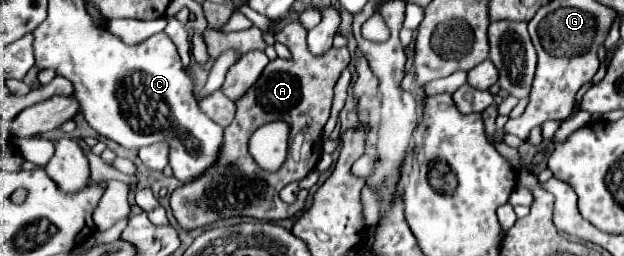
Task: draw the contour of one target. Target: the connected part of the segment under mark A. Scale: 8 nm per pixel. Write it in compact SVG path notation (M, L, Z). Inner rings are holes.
M295 20L285 24L275 40L285 44L293 58L291 60L273 60L263 70L261 78L251 86L251 90L237 102L237 116L225 130L225 144L219 156L219 162L203 174L203 178L183 184L171 194L171 210L177 218L179 226L185 230L193 230L199 226L209 226L223 218L255 218L255 220L281 220L295 216L307 200L307 190L299 192L293 204L285 204L279 198L279 190L295 180L303 180L313 166L317 164L321 152L321 130L329 118L333 88L339 80L341 72L349 66L349 50L347 48L331 48L323 56L313 56L307 50L307 30L305 26ZM321 100L321 112L319 112ZM281 118L291 126L291 152L283 168L275 174L261 170L251 162L247 154L247 138L263 124Z

